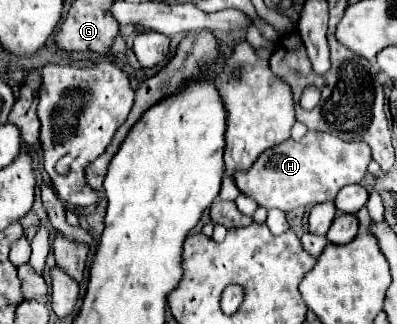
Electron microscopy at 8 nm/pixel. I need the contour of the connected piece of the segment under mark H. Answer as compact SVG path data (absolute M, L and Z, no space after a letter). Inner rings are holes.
M308 132L302 140L284 140L270 150L266 150L248 172L238 172L234 182L238 190L258 202L258 206L270 210L278 208L282 212L296 210L300 206L314 206L320 202L330 202L336 198L340 188L348 184L358 184L366 176L366 168L370 164L370 146L364 140L346 140L327 132Z

